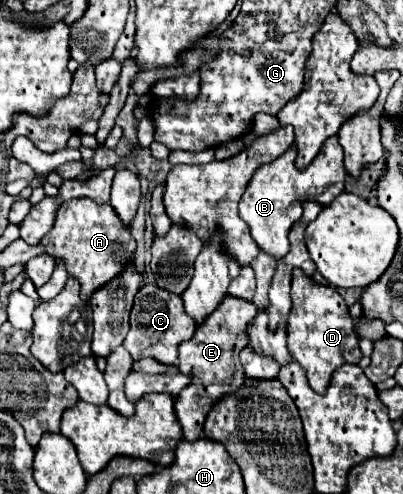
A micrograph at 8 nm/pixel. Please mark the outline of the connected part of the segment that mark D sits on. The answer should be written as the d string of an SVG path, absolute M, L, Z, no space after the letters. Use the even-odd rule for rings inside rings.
M295 268L291 280L291 298L293 308L287 318L287 348L291 348L293 360L305 368L309 386L323 394L329 386L331 374L339 366L347 362L357 364L361 360L359 338L353 332L353 320L347 304L333 286L317 284L301 268Z

